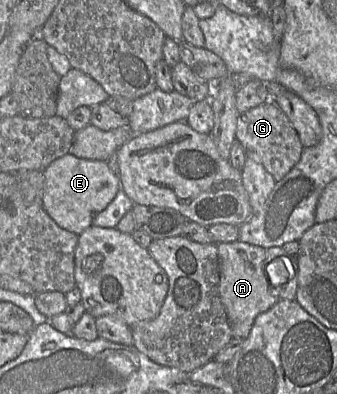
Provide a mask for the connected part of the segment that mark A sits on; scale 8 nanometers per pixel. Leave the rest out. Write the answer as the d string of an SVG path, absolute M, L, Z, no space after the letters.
M239 240L217 244L219 297L234 338L246 339L255 319L279 301L279 298L271 293L271 287L263 269L266 250Z

